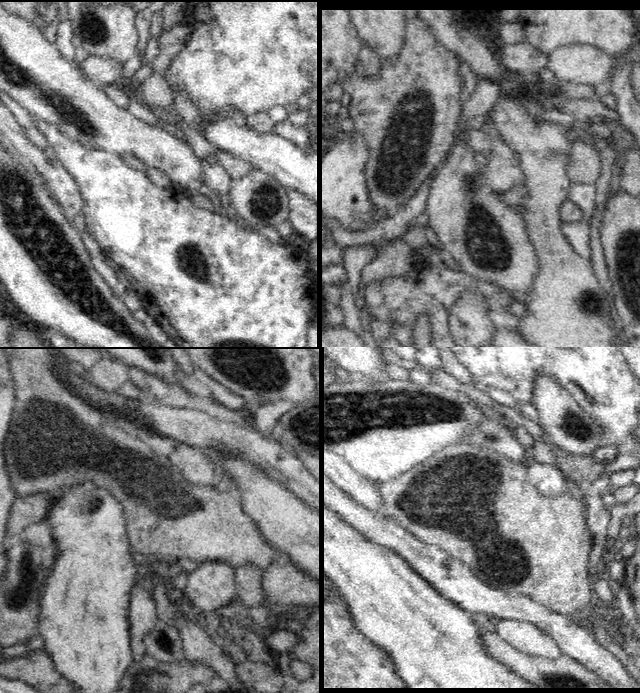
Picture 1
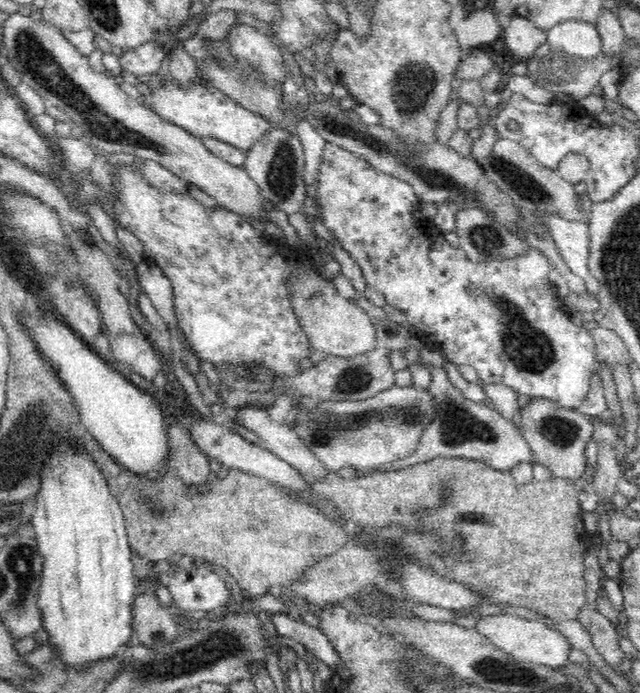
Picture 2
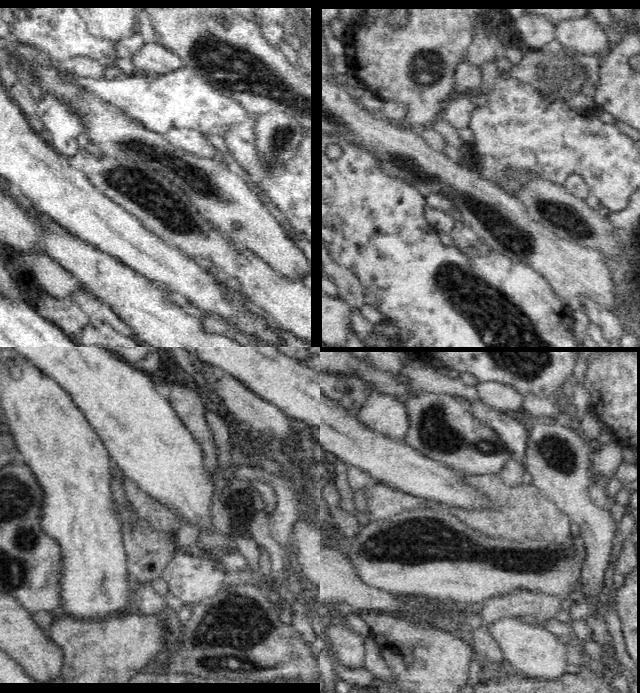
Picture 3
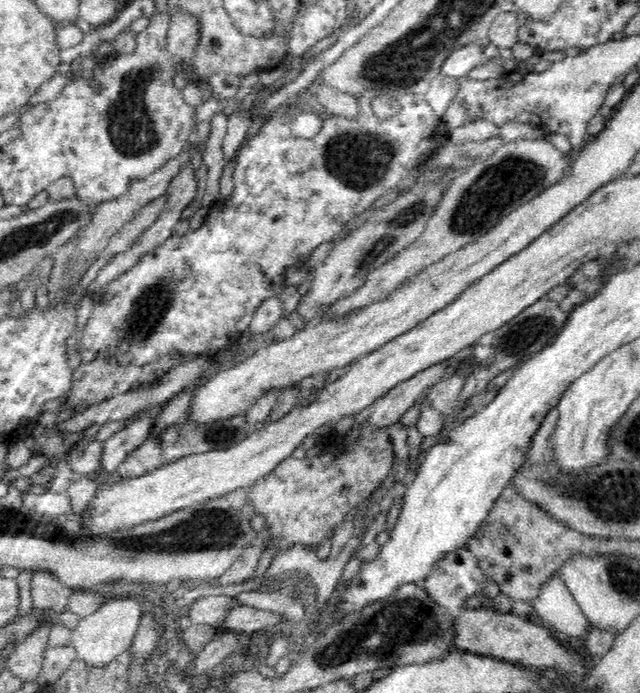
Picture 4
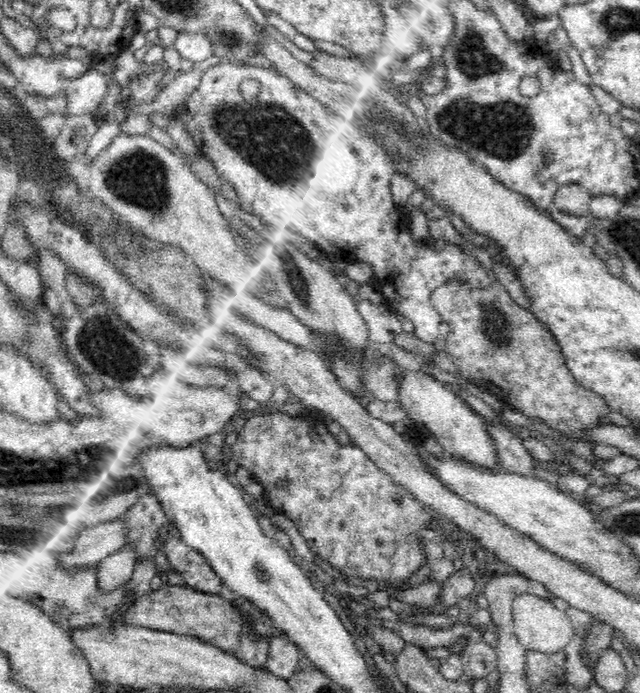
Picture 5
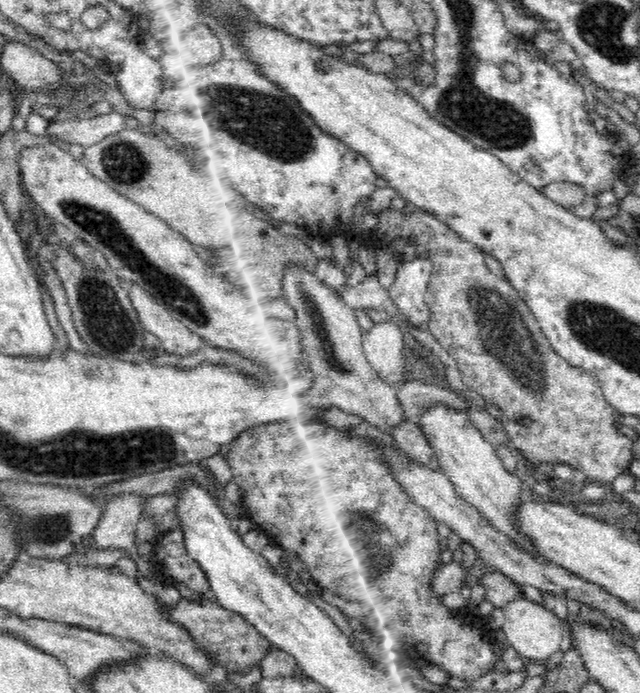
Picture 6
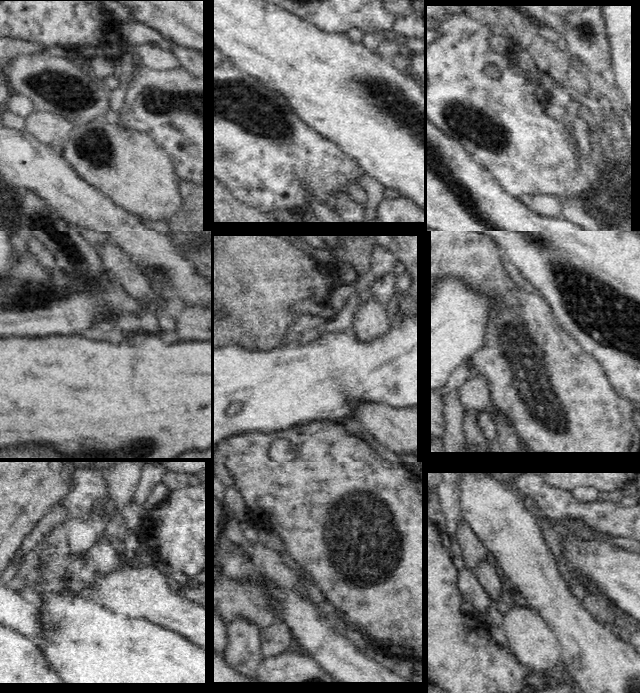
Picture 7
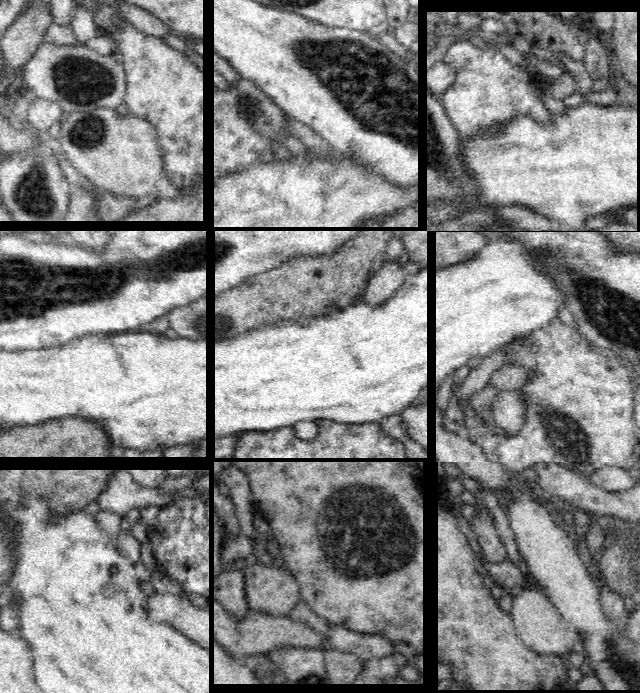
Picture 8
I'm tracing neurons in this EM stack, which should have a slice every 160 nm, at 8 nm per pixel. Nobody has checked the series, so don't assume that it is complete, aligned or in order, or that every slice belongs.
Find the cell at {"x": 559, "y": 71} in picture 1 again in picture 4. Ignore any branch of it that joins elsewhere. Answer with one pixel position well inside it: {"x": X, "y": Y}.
{"x": 56, "y": 3}

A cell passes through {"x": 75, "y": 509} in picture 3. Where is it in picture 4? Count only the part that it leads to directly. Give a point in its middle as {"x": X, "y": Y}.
{"x": 594, "y": 402}

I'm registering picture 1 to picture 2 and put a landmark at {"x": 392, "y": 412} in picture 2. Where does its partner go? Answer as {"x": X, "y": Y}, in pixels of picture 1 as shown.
{"x": 383, "y": 404}

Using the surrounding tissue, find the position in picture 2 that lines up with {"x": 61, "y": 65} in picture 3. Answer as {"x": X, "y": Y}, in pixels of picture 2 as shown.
{"x": 74, "y": 62}

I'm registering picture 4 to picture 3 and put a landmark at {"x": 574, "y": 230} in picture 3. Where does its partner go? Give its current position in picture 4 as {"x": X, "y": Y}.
{"x": 68, "y": 226}

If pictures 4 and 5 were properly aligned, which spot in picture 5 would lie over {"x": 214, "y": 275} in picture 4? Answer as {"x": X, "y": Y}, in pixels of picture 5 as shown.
{"x": 430, "y": 280}

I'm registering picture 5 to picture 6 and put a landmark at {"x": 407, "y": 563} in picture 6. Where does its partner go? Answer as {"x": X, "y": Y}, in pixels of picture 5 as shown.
{"x": 409, "y": 559}

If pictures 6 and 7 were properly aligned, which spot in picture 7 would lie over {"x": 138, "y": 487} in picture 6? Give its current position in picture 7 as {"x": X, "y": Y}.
{"x": 128, "y": 473}

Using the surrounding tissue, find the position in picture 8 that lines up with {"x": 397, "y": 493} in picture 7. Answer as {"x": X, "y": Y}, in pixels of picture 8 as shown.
{"x": 401, "y": 489}

